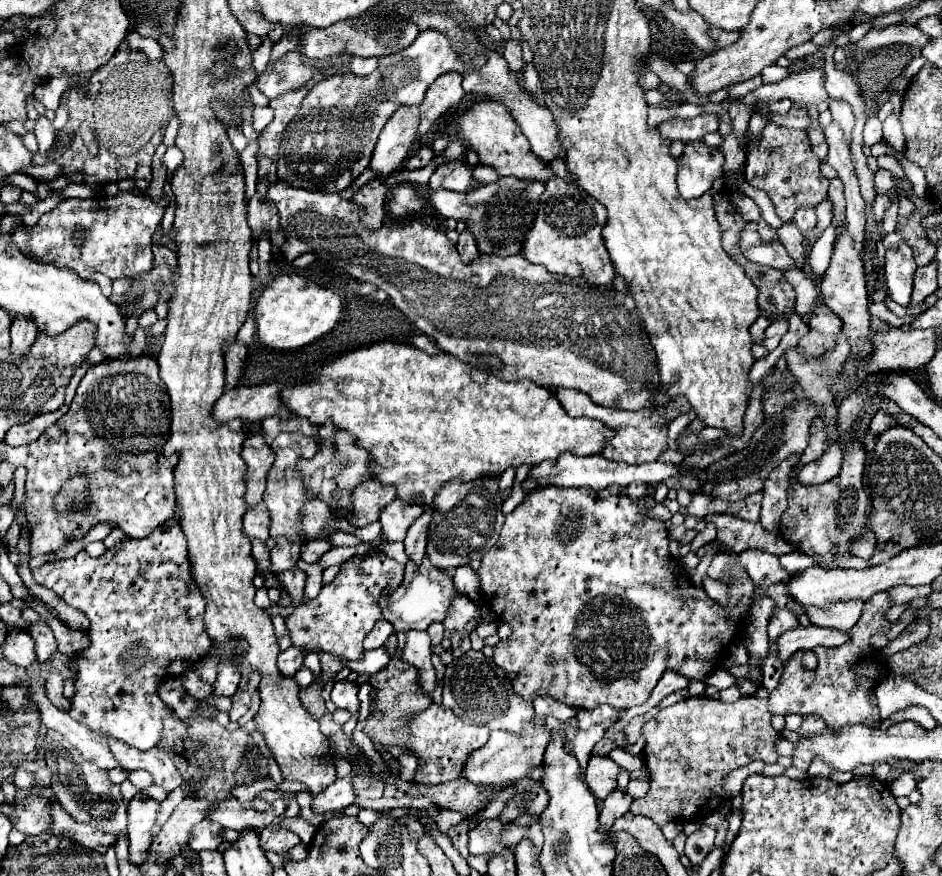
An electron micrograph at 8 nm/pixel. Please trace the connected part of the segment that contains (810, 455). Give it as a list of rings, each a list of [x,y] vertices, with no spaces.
[[[814,418],[812,420],[812,426],[810,426],[810,440],[808,440],[808,448],[804,450],[802,454],[802,460],[798,466],[804,466],[812,460],[818,460],[822,456],[826,448],[826,432],[824,432],[824,422],[820,418]]]

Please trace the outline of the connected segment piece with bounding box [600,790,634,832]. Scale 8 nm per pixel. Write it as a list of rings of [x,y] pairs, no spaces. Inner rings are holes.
[[[614,790],[610,796],[603,801],[603,807],[600,811],[600,830],[602,832],[610,832],[612,824],[616,818],[624,816],[632,804],[632,796],[624,790]]]

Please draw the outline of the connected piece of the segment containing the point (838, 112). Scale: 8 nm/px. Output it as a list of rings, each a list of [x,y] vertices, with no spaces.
[[[830,100],[830,112],[834,122],[844,130],[844,138],[850,142],[850,136],[852,136],[850,132],[854,128],[854,114],[850,104],[844,100]]]

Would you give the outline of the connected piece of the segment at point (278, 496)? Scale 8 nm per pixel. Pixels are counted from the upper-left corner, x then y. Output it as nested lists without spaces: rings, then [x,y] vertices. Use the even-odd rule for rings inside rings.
[[[292,432],[292,434],[278,434],[272,442],[270,442],[274,454],[276,454],[276,460],[274,460],[274,466],[272,470],[268,472],[268,486],[266,486],[266,492],[264,492],[264,502],[270,510],[270,536],[276,538],[276,536],[286,536],[290,540],[300,540],[302,538],[302,524],[300,524],[300,510],[302,506],[312,500],[308,496],[308,492],[302,488],[302,480],[292,476],[294,468],[296,468],[296,462],[300,456],[304,458],[312,458],[318,450],[316,442],[308,436],[304,436],[302,432]]]

